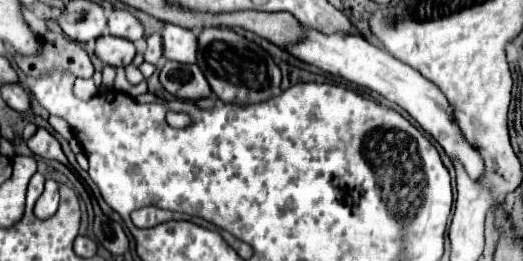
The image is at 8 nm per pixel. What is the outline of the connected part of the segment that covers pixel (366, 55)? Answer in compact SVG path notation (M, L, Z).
M305 26L305 38L301 42L289 46L287 50L293 56L297 56L299 60L321 68L323 72L329 72L333 76L341 76L341 78L345 78L345 80L349 80L353 84L365 86L365 88L381 94L389 102L395 102L405 112L409 112L409 116L415 118L417 124L441 144L445 154L451 160L457 160L473 180L481 180L483 178L485 162L483 162L479 150L473 148L473 144L469 144L465 140L465 136L461 136L457 120L453 118L453 110L447 104L447 98L441 94L441 90L433 82L423 78L409 64L393 58L389 52L369 44L361 36L347 34L347 32L337 32L337 34L325 36L325 34L313 30L313 28L307 28L307 26Z

